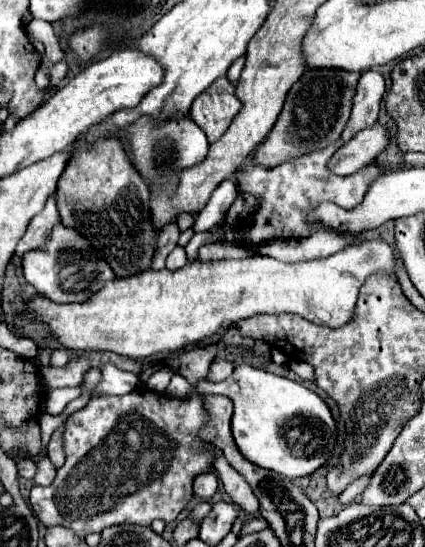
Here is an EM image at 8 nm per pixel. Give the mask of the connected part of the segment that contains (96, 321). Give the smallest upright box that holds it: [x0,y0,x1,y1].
[28,240,398,358]

